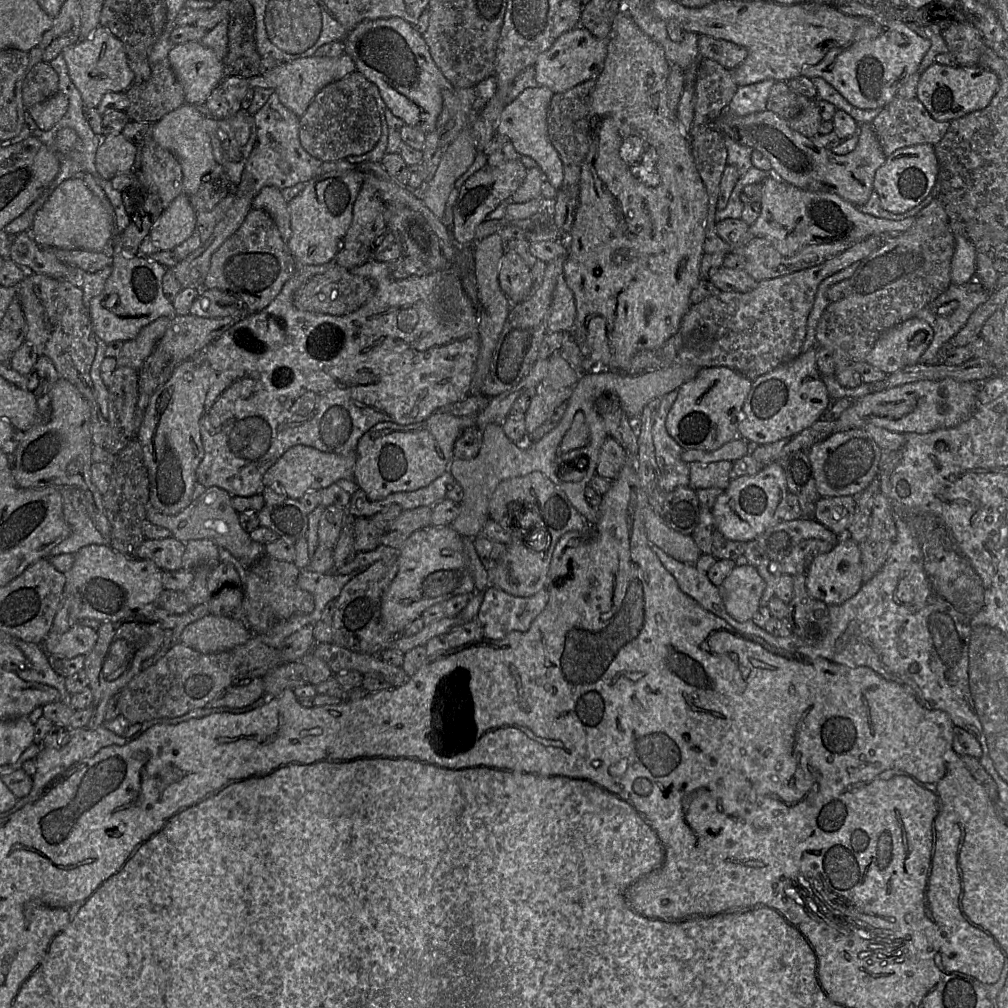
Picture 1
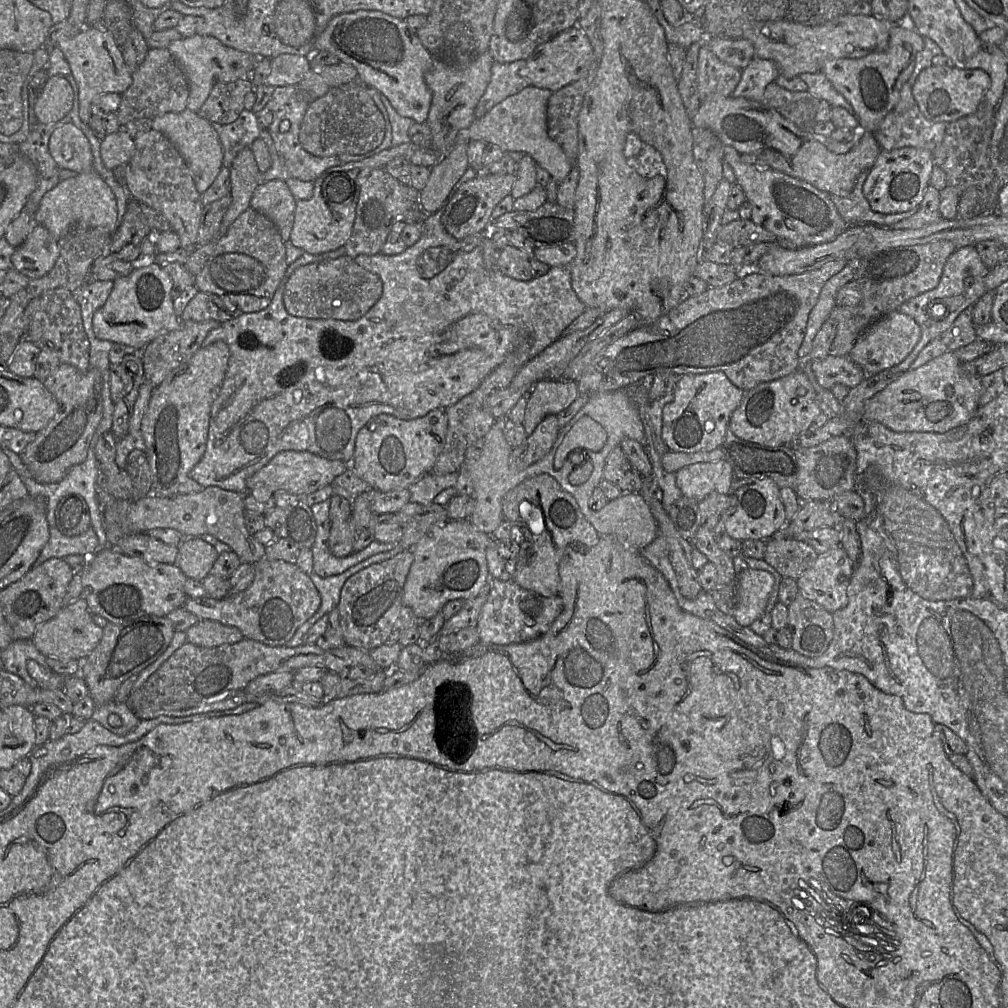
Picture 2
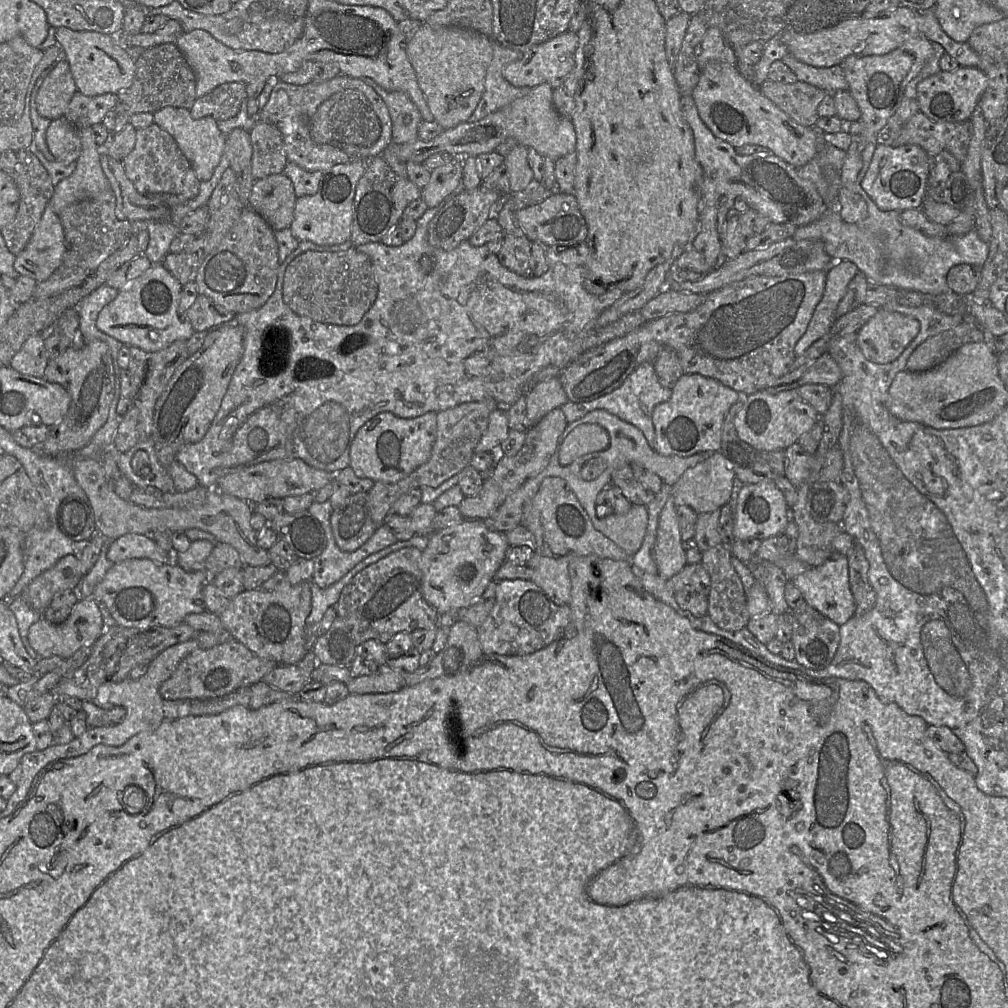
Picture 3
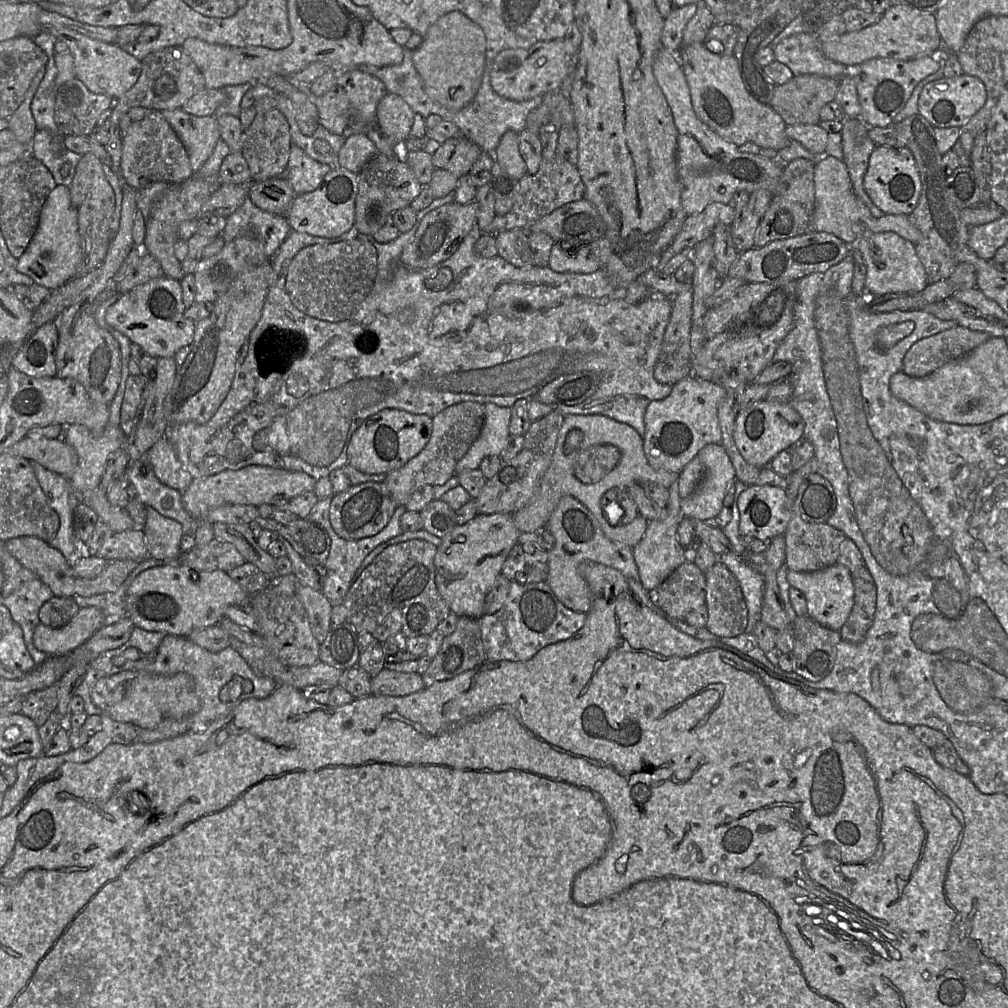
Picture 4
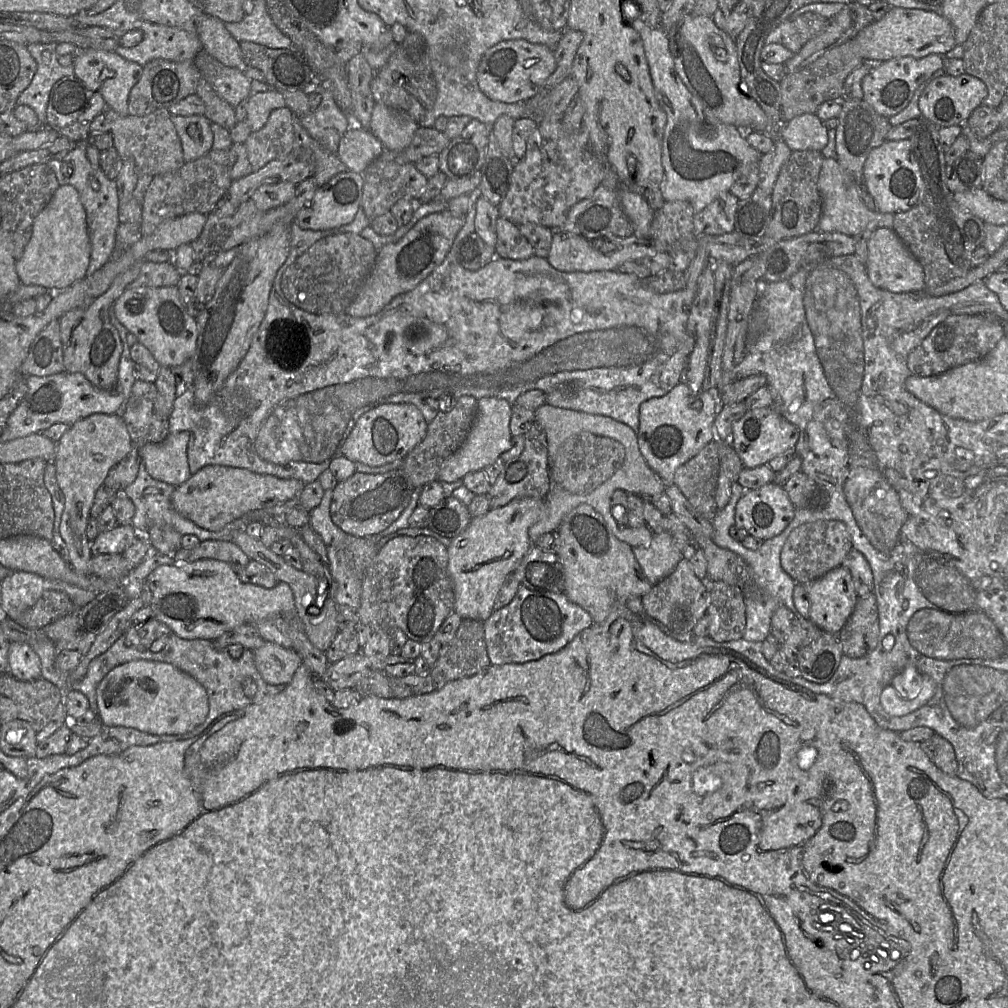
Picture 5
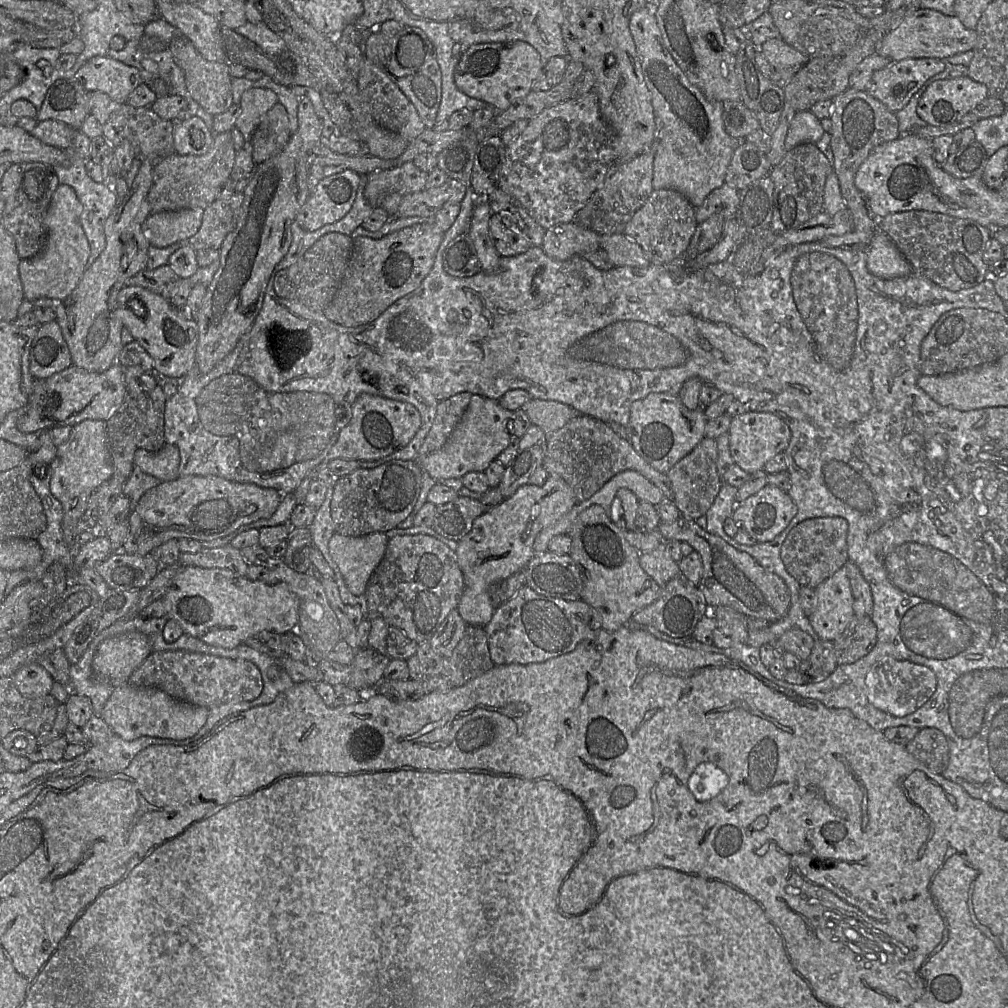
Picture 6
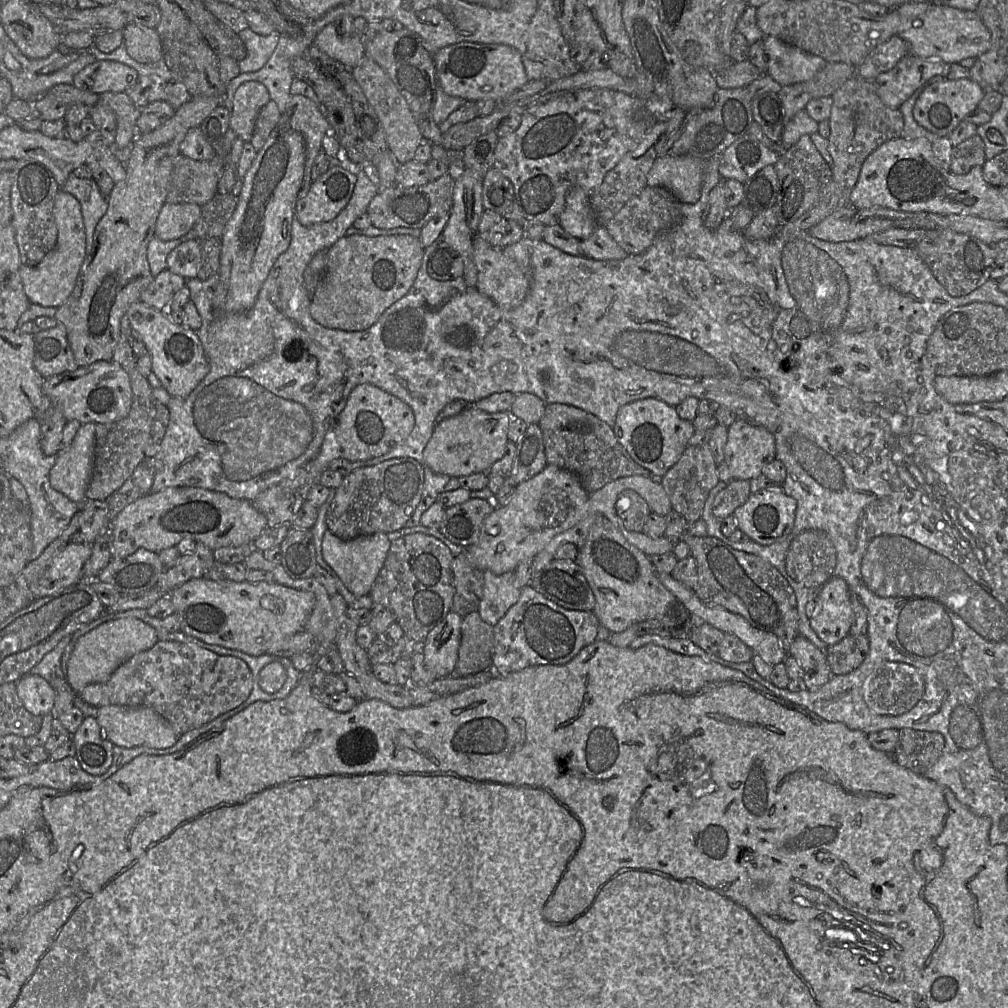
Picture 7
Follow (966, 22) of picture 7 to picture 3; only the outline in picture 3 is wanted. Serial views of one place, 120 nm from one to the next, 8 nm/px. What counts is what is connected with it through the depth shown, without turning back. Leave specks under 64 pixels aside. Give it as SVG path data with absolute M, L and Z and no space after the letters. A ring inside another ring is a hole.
M899 6L874 18L852 17L835 26L813 33L799 33L788 27L782 31L781 41L799 61L815 67L839 65L849 56L866 57L886 55L920 34L921 13Z

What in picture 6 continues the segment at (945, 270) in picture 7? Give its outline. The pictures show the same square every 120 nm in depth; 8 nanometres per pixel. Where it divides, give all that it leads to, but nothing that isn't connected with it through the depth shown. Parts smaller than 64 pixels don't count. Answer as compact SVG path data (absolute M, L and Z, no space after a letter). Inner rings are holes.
M910 210L892 213L879 218L877 228L890 237L909 261L915 273L930 279L944 288L952 291L971 288L990 276L990 267L983 261L983 254L991 239L992 228L983 226L974 220L938 212Z

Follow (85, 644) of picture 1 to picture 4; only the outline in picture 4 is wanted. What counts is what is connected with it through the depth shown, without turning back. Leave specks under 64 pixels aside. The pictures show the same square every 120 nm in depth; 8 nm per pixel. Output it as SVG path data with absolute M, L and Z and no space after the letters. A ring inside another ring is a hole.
M95 606L79 608L62 627L50 628L39 623L33 634L34 646L49 656L67 655L86 642L103 626L102 610Z

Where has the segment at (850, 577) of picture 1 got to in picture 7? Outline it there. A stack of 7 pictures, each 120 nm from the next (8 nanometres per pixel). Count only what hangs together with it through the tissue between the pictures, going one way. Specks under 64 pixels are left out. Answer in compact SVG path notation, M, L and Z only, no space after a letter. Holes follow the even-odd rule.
M833 576L820 588L810 624L828 646L849 635L853 624L852 594L845 580Z

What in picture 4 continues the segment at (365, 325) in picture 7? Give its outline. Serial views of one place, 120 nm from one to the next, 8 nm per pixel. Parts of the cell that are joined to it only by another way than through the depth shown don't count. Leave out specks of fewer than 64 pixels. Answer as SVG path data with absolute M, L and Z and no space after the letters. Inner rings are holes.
M475 200L467 204L453 201L425 215L412 240L401 253L402 264L412 269L424 269L448 259L476 224L477 210L478 205Z

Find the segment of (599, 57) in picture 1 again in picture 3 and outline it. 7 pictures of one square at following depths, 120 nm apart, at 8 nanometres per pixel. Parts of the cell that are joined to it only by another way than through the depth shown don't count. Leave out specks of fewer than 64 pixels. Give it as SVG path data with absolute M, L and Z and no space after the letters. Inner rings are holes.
M567 30L545 42L532 46L522 57L507 64L502 71L503 77L515 87L535 87L543 83L553 89L558 88L575 66L575 52L578 47L578 34Z

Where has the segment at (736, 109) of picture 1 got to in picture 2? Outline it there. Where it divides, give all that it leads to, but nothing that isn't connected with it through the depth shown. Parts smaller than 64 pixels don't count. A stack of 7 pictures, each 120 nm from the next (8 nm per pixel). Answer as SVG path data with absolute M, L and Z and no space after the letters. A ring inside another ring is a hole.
M757 58L741 70L741 80L733 92L735 97L763 102L766 86L775 82L779 70L772 60Z

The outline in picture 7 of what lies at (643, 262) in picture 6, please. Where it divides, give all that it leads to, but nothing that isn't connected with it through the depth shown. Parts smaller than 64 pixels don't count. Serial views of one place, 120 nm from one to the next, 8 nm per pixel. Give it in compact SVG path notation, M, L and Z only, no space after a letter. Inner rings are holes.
M598 226L589 238L581 240L581 253L581 256L599 261L622 260L629 255L603 226Z

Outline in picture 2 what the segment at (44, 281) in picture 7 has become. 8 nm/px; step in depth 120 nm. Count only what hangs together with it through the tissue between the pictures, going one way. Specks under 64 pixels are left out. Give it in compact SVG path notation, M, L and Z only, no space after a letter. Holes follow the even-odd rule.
M37 225L11 256L12 267L29 279L38 279L54 267L60 254L58 241Z

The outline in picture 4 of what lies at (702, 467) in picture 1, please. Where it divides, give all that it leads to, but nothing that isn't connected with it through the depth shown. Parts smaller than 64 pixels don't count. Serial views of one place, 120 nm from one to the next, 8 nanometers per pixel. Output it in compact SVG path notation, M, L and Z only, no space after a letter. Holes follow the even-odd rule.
M721 443L706 445L696 457L705 467L704 476L693 493L681 500L681 514L691 520L715 523L727 489L736 480L735 469Z

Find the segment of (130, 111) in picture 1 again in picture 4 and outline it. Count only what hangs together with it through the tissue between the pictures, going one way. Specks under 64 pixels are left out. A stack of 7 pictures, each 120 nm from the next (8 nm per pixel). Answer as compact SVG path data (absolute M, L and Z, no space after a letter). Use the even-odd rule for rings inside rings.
M181 46L167 47L147 55L141 61L141 74L137 82L116 99L112 106L109 140L104 145L111 160L111 168L119 173L122 156L122 134L119 124L121 115L134 107L144 107L152 111L178 109L203 89L205 89L204 76Z

